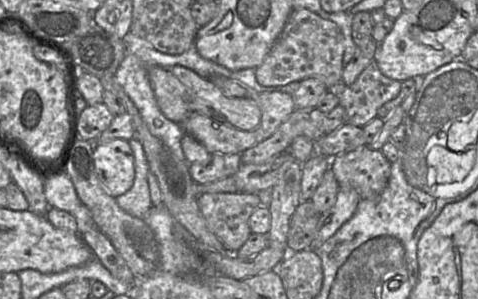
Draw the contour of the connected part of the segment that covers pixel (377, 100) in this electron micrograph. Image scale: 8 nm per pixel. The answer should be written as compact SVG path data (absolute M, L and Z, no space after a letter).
M372 63L352 84L341 87L337 95L348 122L363 128L378 116L385 103L399 96L401 88L402 82L386 77Z

